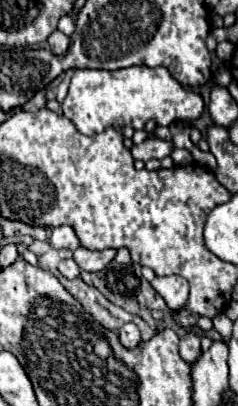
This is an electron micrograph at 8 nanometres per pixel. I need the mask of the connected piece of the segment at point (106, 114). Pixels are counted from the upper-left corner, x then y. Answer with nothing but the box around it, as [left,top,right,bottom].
[62,67,204,135]

